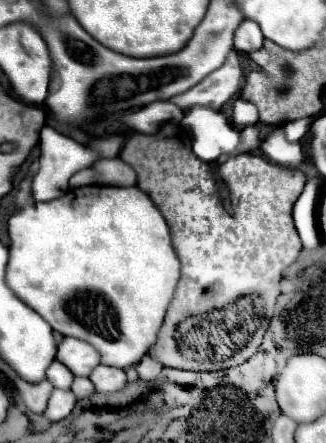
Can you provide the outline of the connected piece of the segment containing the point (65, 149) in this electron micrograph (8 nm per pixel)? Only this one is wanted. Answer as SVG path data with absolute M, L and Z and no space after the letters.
M44 126L40 132L40 170L32 180L32 196L36 202L48 202L52 198L60 198L64 196L64 192L68 192L68 180L72 174L76 174L78 170L90 168L94 162L100 160L100 154L94 152L92 148L88 148L86 144L76 142L70 136L64 136L60 132L56 132L50 126Z

